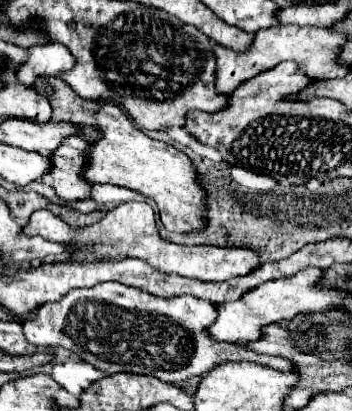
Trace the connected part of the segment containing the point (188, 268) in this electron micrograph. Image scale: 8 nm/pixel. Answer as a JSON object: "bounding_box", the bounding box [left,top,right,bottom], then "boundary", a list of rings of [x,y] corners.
{"bounding_box":[24,201,260,281],"boundary":[[[136,201],[122,203],[114,207],[112,211],[108,211],[98,223],[78,227],[78,229],[66,225],[60,217],[52,215],[50,211],[36,211],[32,213],[30,223],[24,227],[24,233],[40,235],[56,243],[70,243],[74,249],[70,261],[86,263],[86,261],[98,261],[98,259],[138,257],[164,273],[176,273],[176,275],[192,277],[200,281],[226,281],[230,277],[246,275],[260,265],[260,253],[246,247],[210,247],[210,245],[186,247],[186,245],[174,245],[162,239],[154,221],[152,207],[148,203],[136,203]]]}

